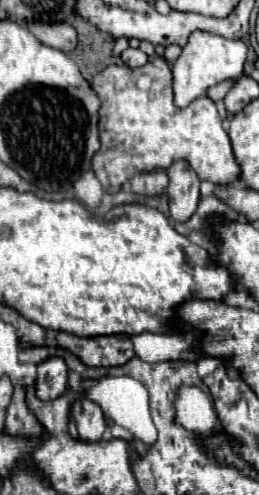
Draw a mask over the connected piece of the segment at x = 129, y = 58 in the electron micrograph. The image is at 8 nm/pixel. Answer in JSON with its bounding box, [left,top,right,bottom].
[120,48,148,68]

